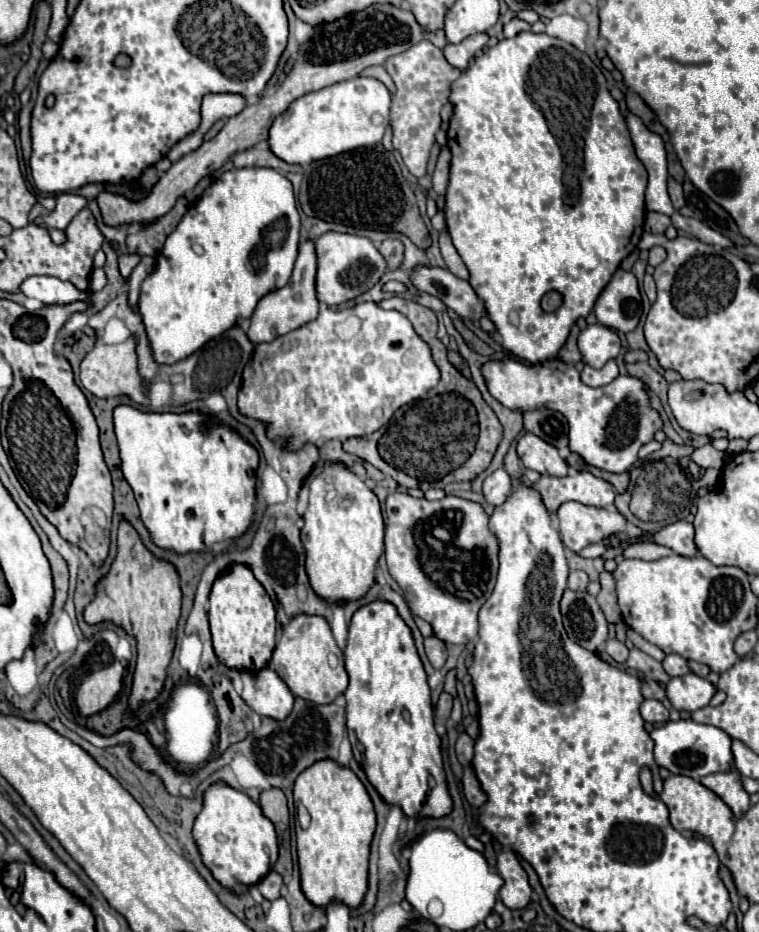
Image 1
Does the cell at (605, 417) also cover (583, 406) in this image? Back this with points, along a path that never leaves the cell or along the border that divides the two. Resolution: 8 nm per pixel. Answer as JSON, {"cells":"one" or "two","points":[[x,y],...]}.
{"cells":"one","points":[[594,412]]}

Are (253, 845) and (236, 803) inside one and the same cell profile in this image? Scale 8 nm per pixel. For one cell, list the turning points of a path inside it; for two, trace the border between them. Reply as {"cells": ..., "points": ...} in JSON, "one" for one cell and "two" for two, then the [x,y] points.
{"cells":"one","points":[[255,841],[236,824]]}

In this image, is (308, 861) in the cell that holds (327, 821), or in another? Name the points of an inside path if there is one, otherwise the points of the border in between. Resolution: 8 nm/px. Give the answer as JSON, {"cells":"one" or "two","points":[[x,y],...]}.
{"cells":"one","points":[[316,847]]}

